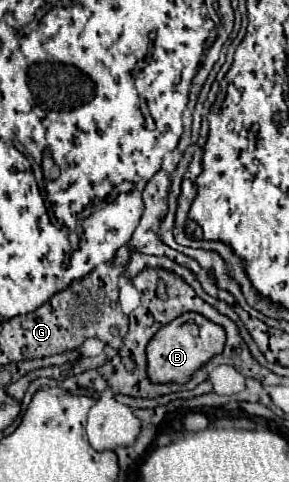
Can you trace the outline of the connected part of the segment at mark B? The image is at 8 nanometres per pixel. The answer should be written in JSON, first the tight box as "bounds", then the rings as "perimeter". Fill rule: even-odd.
{"bounds":[148,312,226,382],"perimeter":[[[184,312],[176,320],[168,322],[156,332],[148,344],[148,376],[152,382],[186,382],[190,376],[204,366],[212,356],[220,354],[226,342],[226,332],[218,324],[212,324],[208,318],[198,312]]]}

